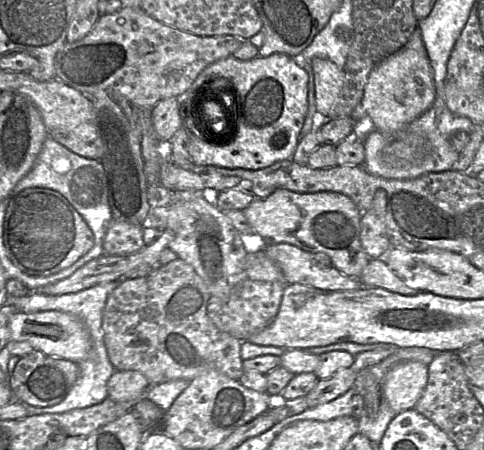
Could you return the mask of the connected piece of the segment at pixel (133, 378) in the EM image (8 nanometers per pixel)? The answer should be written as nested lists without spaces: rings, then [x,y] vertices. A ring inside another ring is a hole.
[[[115,371],[107,383],[107,398],[115,401],[132,400],[149,386],[149,380],[138,371]]]

